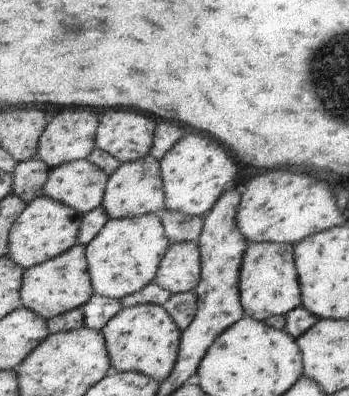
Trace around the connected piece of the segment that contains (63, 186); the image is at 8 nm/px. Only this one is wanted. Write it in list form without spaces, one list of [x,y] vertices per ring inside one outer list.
[[[76,160],[53,168],[44,196],[86,215],[103,205],[110,175],[90,160]]]

